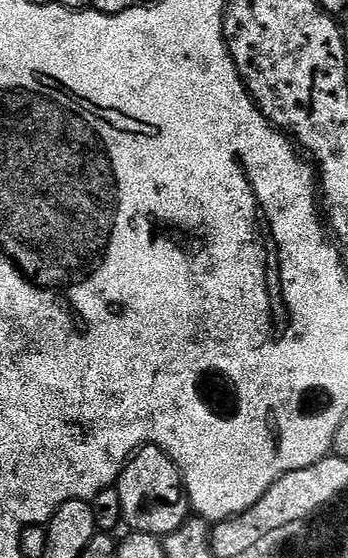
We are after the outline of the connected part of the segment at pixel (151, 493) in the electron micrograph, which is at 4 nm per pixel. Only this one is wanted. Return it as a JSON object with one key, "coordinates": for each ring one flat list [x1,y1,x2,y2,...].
{"coordinates":[[144,445,128,460,123,466,123,472,119,474,117,488,122,520,128,530,137,533,148,533,162,539,177,531,177,527,181,527,181,523,185,523,192,512,179,468,173,459,169,459,169,455,165,455,165,451,155,445]]}

